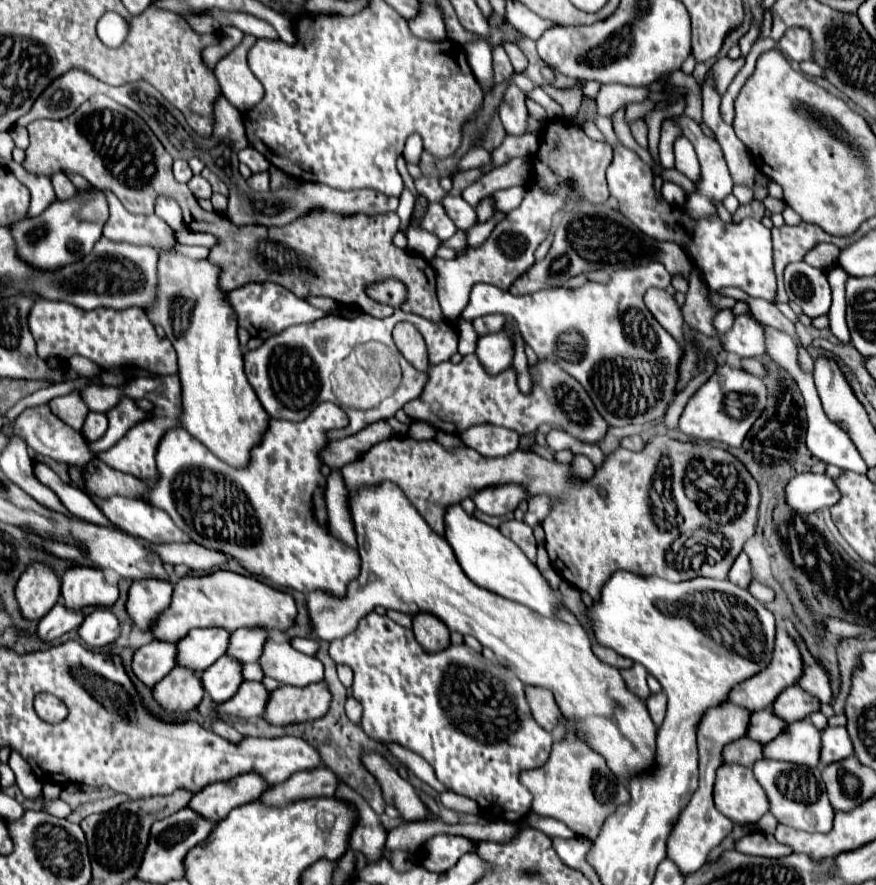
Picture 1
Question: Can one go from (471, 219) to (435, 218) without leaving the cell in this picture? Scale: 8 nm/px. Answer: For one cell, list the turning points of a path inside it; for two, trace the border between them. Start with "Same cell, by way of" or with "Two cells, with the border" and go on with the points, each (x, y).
Two cells, with the border (441, 203), (443, 205), (443, 208), (446, 210), (447, 216), (450, 216), (450, 219), (456, 224), (456, 227), (459, 230)

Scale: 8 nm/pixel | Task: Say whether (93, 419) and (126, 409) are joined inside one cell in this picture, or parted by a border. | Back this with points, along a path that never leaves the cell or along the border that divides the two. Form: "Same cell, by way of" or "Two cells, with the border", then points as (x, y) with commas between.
Two cells, with the border (87, 441), (96, 442), (108, 430), (109, 421), (105, 411)

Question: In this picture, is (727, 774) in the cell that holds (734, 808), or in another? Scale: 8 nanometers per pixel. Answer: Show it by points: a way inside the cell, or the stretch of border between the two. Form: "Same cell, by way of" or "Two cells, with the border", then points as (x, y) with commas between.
Same cell, by way of (736, 791)

